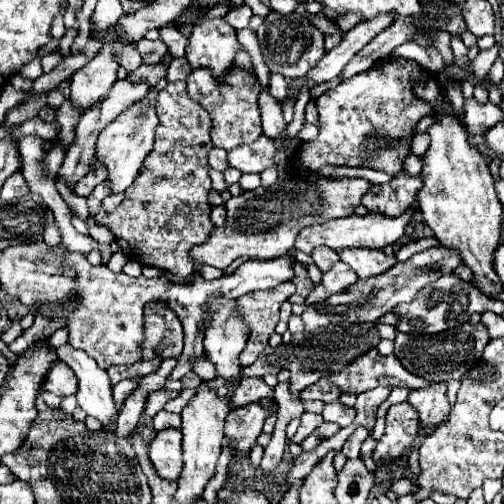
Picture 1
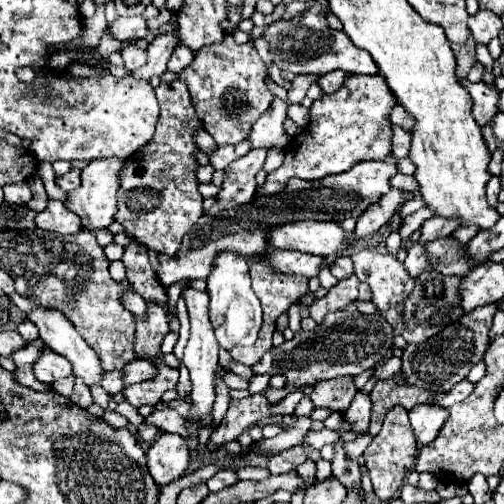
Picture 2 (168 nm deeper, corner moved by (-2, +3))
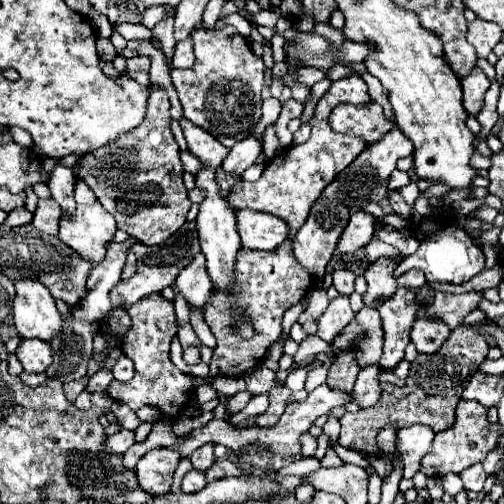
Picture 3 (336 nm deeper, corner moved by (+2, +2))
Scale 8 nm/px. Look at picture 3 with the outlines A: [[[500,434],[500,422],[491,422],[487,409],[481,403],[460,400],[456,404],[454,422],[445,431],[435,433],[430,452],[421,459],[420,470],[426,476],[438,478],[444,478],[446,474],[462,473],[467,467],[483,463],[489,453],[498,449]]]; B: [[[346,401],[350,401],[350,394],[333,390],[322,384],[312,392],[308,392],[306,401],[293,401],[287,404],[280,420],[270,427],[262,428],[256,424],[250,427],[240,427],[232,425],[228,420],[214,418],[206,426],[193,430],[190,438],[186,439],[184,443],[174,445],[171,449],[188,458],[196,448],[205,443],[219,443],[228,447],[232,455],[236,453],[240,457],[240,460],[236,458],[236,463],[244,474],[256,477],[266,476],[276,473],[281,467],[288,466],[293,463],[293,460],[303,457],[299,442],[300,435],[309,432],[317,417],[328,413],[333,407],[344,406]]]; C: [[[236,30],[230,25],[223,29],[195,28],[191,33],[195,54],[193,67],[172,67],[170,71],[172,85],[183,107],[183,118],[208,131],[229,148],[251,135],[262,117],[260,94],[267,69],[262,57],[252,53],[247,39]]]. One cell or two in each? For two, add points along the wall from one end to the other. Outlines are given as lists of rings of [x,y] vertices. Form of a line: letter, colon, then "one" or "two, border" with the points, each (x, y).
A: one
B: one
C: one

